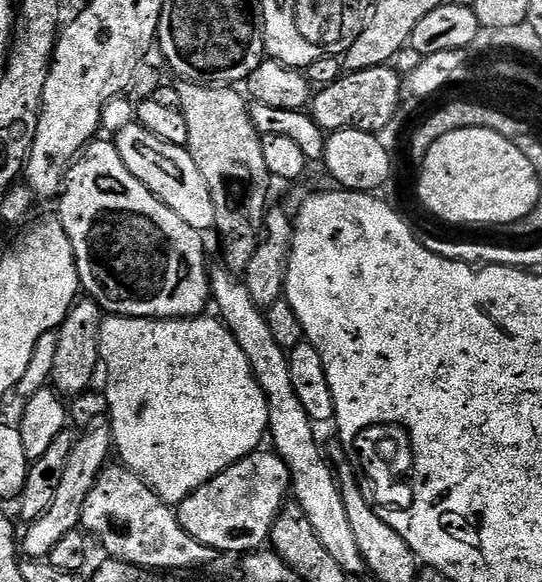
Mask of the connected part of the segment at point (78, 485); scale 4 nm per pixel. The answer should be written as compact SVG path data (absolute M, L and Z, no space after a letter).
M105 425L94 426L74 440L71 454L68 455L67 464L63 469L62 482L55 491L51 505L37 519L28 522L26 529L29 530L26 531L25 538L20 538L19 549L26 558L48 558L49 553L55 551L59 540L80 526L83 503L86 502L101 470L106 468L109 461L107 457L112 451L112 430Z

